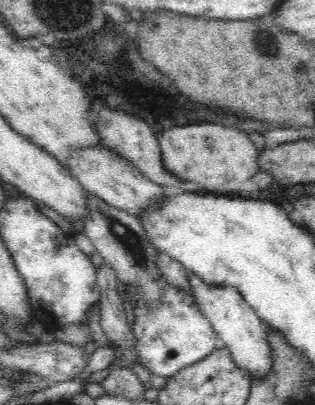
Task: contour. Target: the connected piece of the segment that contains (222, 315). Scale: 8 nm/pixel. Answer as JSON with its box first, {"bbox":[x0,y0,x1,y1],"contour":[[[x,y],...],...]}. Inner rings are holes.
{"bbox":[188,273,273,381],"contour":[[[195,273],[188,274],[190,291],[195,297],[199,310],[214,328],[218,337],[220,347],[226,348],[238,368],[250,374],[252,381],[264,378],[273,365],[273,352],[258,314],[246,303],[235,287],[229,285],[208,285],[204,283]]]}

